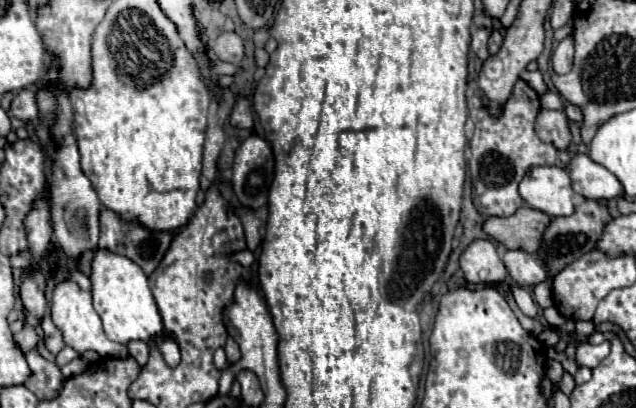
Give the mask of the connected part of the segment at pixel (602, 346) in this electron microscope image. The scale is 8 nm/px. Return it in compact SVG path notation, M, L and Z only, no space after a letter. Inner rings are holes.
M602 342L599 345L591 345L591 343L579 343L577 345L577 363L581 367L597 367L601 363L601 359L605 359L611 351L609 342Z

